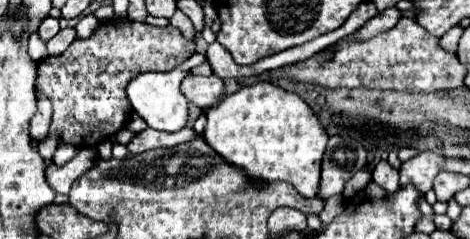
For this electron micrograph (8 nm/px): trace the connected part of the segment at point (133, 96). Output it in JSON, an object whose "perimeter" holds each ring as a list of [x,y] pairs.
{"perimeter":[[[194,53],[186,63],[182,63],[178,69],[172,69],[168,73],[142,73],[136,79],[132,79],[128,83],[128,99],[134,107],[134,111],[146,119],[148,127],[158,129],[158,131],[166,131],[166,133],[176,133],[180,129],[186,127],[186,119],[188,119],[188,109],[186,109],[186,99],[180,93],[180,83],[186,77],[188,71],[192,71],[192,67],[200,65],[206,61],[206,55],[202,53]]]}

